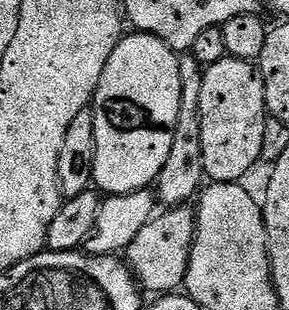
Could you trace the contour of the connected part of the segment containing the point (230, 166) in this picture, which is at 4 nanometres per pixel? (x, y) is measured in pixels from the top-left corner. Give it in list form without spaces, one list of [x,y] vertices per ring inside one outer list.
[[[225,57],[217,64],[204,69],[199,101],[201,156],[203,157],[203,173],[211,182],[239,182],[255,165],[260,165],[268,117],[263,80],[252,63]]]

